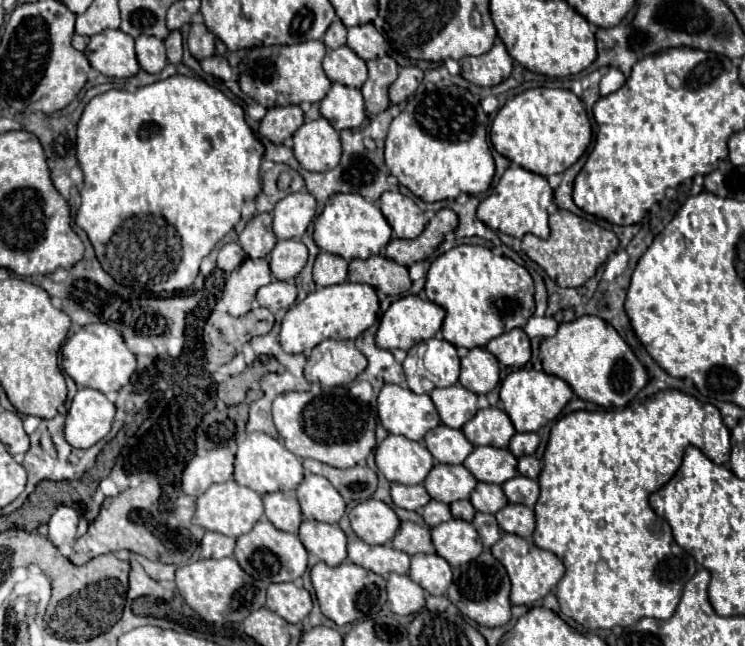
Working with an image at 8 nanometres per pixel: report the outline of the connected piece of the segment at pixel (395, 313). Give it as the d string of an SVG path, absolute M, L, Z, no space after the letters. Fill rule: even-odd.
M418 295L400 297L382 315L380 327L378 327L378 333L376 333L376 345L380 349L404 349L404 351L408 351L416 343L434 337L436 331L442 327L444 315L446 313L442 311L442 307L438 307L436 303L430 303L430 301L420 299Z

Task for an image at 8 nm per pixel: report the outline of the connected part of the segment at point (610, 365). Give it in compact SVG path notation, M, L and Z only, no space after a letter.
M582 315L570 323L560 323L558 333L540 345L542 367L548 375L564 379L574 393L600 407L626 407L646 385L648 373L630 351L626 341L600 317Z

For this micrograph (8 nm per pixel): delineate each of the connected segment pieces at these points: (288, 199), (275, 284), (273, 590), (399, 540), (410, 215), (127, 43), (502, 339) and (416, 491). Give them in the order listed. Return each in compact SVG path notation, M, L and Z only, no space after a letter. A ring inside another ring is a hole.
M306 191L290 193L274 207L274 235L278 239L300 239L314 217L316 199Z
M272 281L266 287L258 289L256 301L276 313L278 309L288 309L296 301L296 285L292 281Z
M272 583L268 587L266 607L284 617L288 623L300 623L312 609L312 597L304 587L294 583Z
M408 521L402 523L392 539L392 547L408 555L434 553L434 545L430 539L430 527L422 527L422 525L408 523Z
M386 191L380 197L380 211L400 239L414 239L424 231L426 219L422 209L398 191Z
M106 29L94 35L84 49L88 63L106 77L134 77L140 71L134 39L118 29Z
M514 329L490 339L486 349L506 367L524 367L530 361L530 339L522 329Z
M392 483L392 501L396 507L408 509L408 511L420 511L428 501L430 495L424 489L424 485L400 485L400 483Z

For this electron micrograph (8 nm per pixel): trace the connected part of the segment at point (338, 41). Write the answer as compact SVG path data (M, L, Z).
M334 19L332 25L328 27L326 35L324 35L324 45L328 49L338 49L338 47L346 45L346 31L348 29L344 27L344 23L340 19Z

